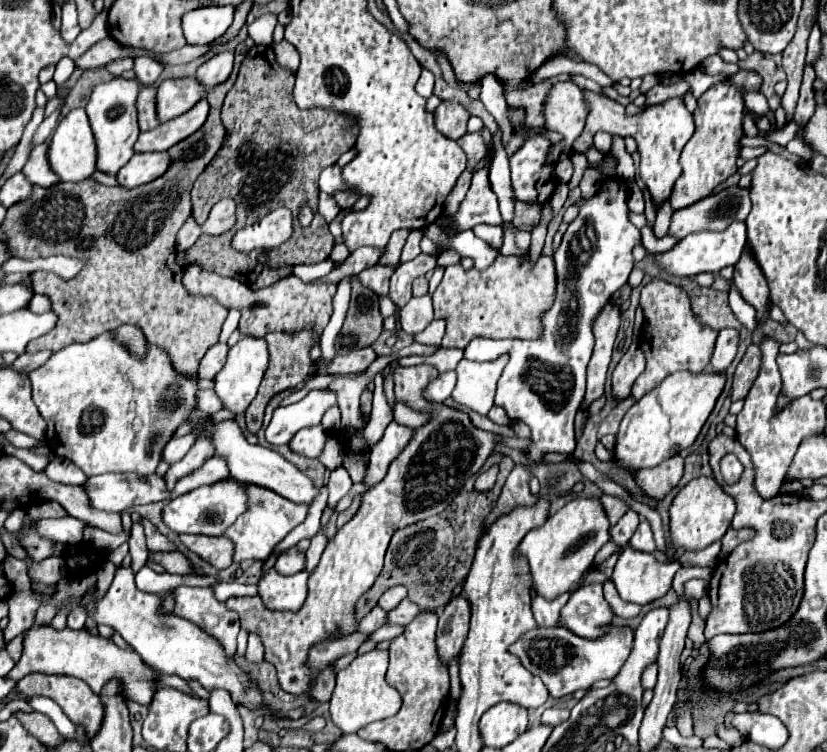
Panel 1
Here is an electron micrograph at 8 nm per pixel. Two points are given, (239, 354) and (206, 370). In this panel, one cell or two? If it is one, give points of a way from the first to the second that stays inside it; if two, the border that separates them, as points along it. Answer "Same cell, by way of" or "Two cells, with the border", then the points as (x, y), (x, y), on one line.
Two cells, with the border (214, 381), (216, 379), (216, 376), (222, 371), (222, 368), (224, 368), (224, 366), (226, 365), (229, 349)

